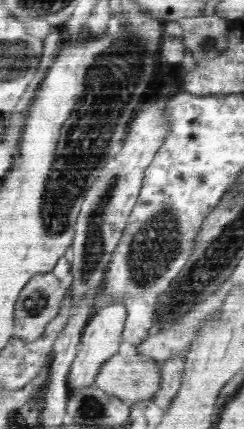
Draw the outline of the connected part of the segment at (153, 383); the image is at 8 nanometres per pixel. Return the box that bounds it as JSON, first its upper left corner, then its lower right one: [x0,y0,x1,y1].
[94,354,161,404]

